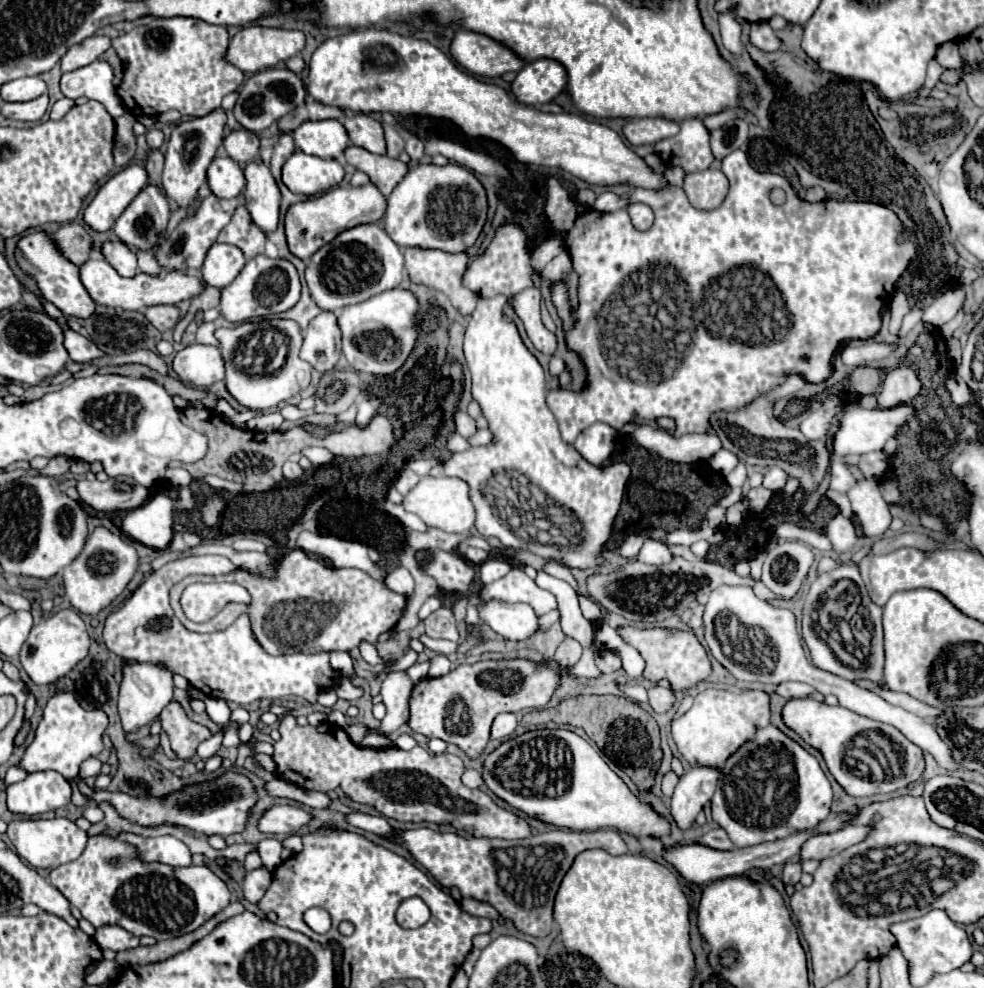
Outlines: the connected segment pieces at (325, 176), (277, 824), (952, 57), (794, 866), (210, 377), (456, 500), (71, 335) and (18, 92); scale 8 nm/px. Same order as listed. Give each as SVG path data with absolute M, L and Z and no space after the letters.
M296 150L282 168L282 180L294 194L314 196L326 192L344 178L344 168L336 160L322 160Z
M274 806L260 818L260 830L266 834L296 834L308 822L312 814L304 808L294 806Z
M948 42L941 45L934 59L944 68L962 69L962 61L957 42Z
M786 862L784 864L784 874L782 874L782 882L786 884L798 884L800 882L800 874L802 874L802 868L800 868L800 862Z
M190 344L174 356L172 370L196 388L210 388L214 382L224 380L224 360L218 346Z
M424 476L404 498L404 508L422 518L426 526L440 528L444 532L470 532L474 528L476 510L470 500L470 488L464 480L448 478L448 476Z
M72 330L64 332L64 346L66 346L70 358L78 364L90 364L106 354L94 342L90 342L88 338L84 338L82 334L72 332Z
M26 76L12 80L2 86L2 100L4 102L26 102L46 94L46 84L40 76Z

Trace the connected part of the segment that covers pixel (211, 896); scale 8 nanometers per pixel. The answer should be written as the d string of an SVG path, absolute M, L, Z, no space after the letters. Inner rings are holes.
M108 836L90 838L78 860L50 872L50 884L96 928L116 924L134 936L154 936L156 940L194 932L224 910L232 896L228 886L206 866L172 868L160 862L142 862L130 844ZM110 860L118 860L118 864L110 864Z

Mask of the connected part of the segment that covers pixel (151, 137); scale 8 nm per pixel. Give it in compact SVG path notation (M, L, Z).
M152 128L152 130L148 130L146 132L146 144L148 144L148 148L150 150L156 150L156 148L160 148L160 144L164 142L164 134L158 130L158 128Z

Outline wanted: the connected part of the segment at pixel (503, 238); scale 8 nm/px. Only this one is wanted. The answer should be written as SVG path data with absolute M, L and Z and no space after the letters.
M512 224L496 230L496 238L492 240L490 248L472 260L472 264L466 268L462 284L476 292L482 298L490 298L496 294L512 296L516 290L524 290L534 284L534 270L530 268L530 250L528 250L528 238L522 228L516 228Z

